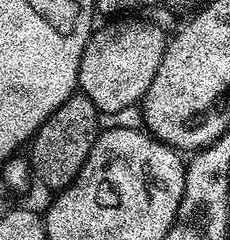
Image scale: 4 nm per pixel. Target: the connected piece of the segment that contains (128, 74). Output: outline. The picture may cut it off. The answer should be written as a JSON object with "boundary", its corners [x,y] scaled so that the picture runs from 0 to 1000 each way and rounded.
{"boundary":[[[504,71],[470,92],[457,92],[470,100],[452,108],[439,100],[426,117],[413,117],[409,129],[396,133],[383,188],[370,192],[365,221],[352,229],[348,304],[339,308],[339,367],[352,379],[352,392],[365,388],[378,413],[426,458],[452,471],[513,471],[565,450],[574,438],[596,442],[613,425],[622,400],[635,396],[639,371],[661,346],[661,325],[670,325],[678,304],[691,296],[696,258],[709,254],[730,175],[730,146],[717,146],[717,138],[678,100],[600,75],[617,71]]]}

